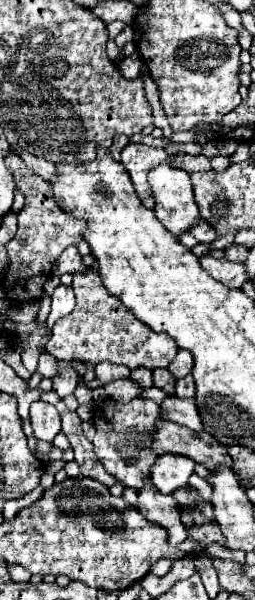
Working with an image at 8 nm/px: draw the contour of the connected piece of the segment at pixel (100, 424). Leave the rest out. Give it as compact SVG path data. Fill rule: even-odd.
M107 398L99 402L95 408L95 416L93 416L93 422L97 428L97 434L93 440L95 454L105 466L105 470L127 488L139 490L141 478L149 476L149 466L153 466L153 462L157 460L157 456L149 448L157 418L159 418L159 404L143 398L133 398L127 404Z

